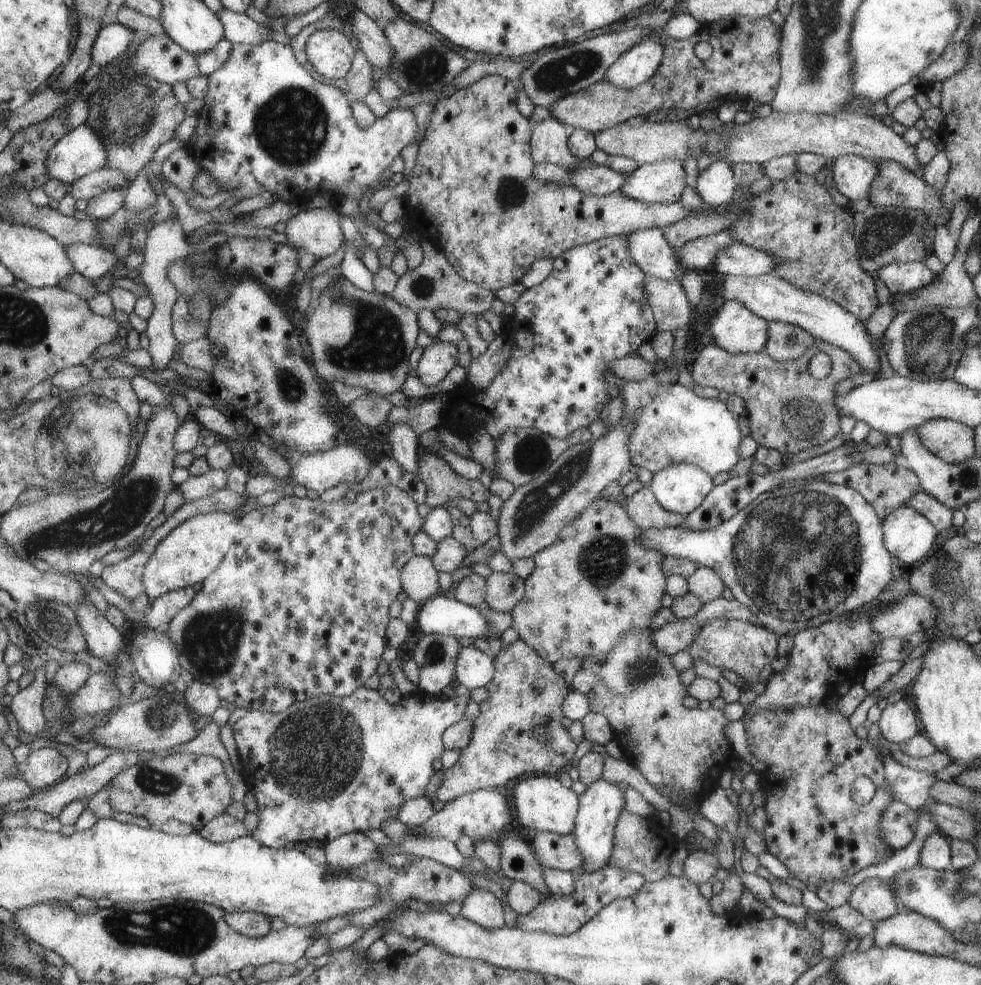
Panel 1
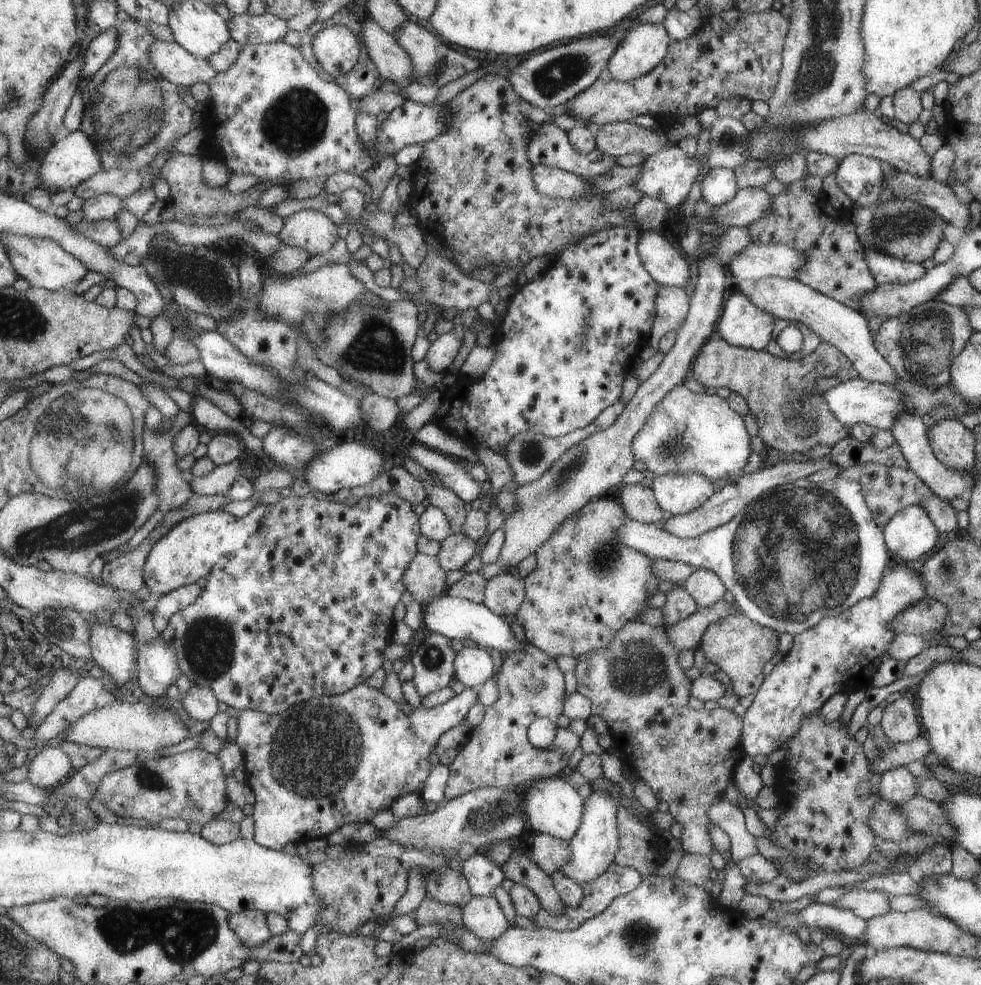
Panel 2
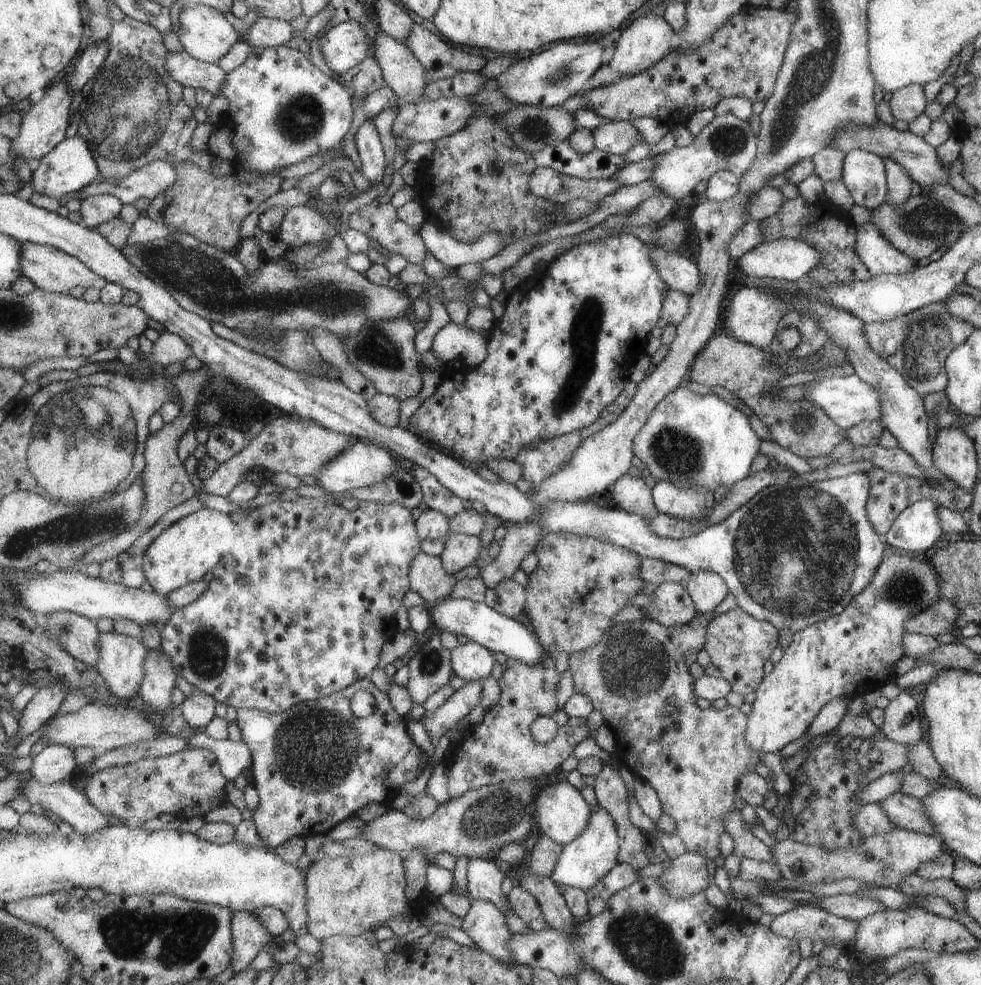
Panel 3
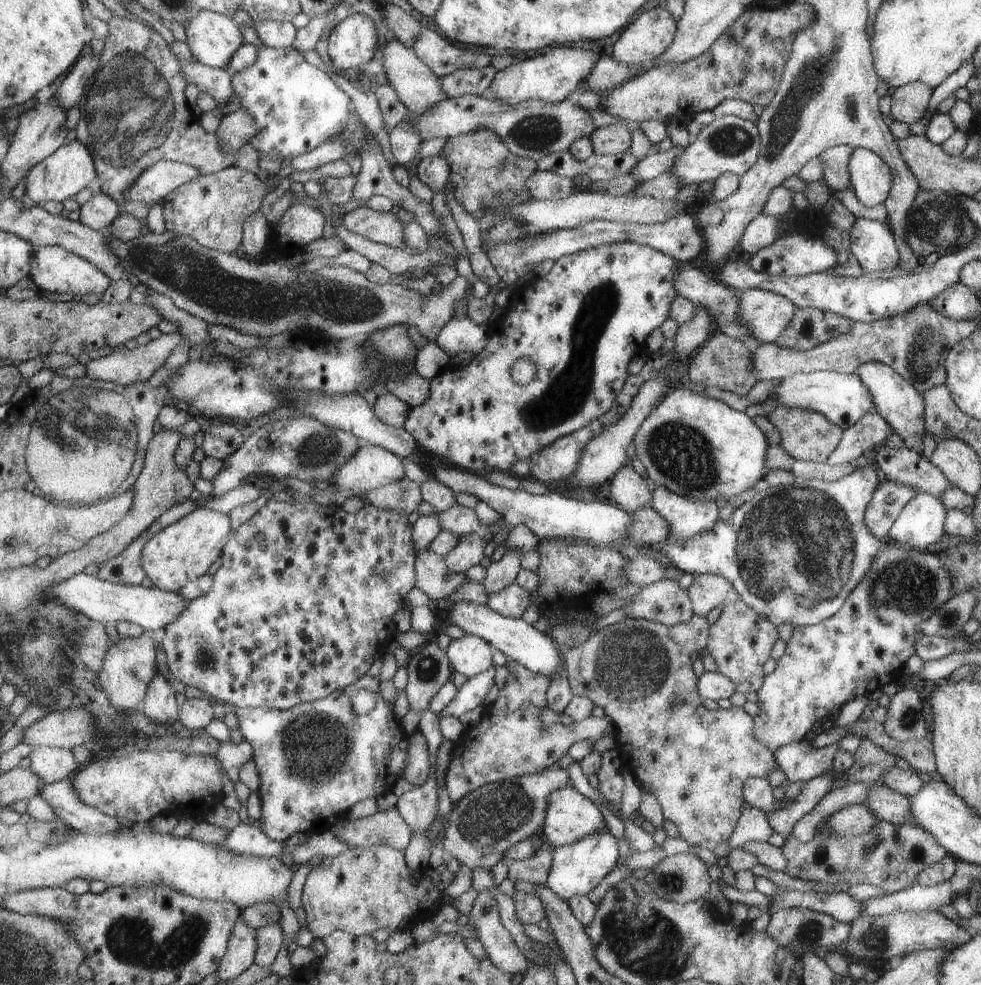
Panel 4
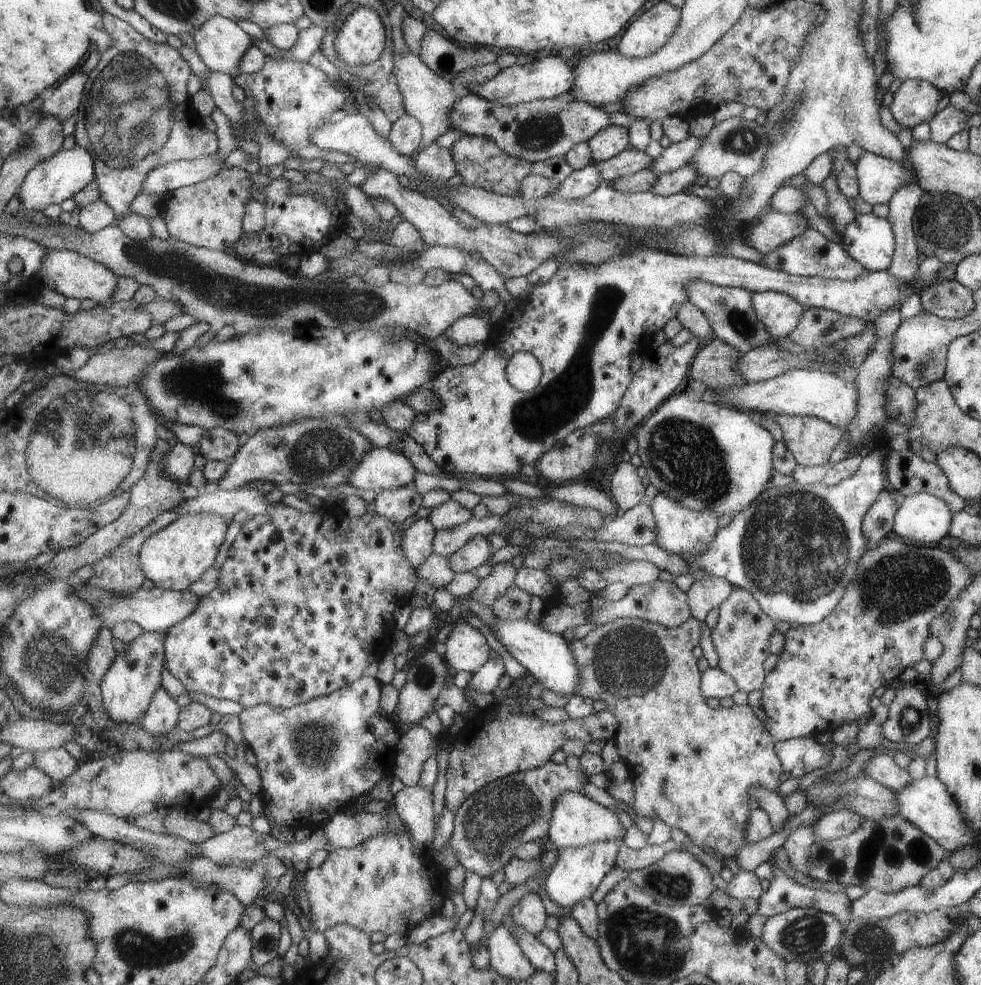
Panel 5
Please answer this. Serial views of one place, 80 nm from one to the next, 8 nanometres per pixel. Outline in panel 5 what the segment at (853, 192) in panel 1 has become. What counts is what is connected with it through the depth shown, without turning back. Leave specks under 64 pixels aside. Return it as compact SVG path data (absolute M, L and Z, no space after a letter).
M863 151L854 164L859 202L866 202L872 207L875 204L887 204L894 196L895 190L907 186L907 182L916 182L914 167L910 163L895 162L891 158Z

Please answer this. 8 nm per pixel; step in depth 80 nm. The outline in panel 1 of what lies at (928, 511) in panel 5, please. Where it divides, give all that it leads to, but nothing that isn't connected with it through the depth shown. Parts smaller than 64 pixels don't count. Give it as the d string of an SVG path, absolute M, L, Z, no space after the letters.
M907 505L897 507L883 519L885 547L905 568L933 548L935 534L935 526Z

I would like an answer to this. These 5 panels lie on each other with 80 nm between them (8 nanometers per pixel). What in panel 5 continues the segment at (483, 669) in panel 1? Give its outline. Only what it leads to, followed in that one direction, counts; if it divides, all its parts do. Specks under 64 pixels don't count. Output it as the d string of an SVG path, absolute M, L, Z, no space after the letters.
M457 620L444 641L444 658L457 672L479 672L489 661L487 638L465 620Z

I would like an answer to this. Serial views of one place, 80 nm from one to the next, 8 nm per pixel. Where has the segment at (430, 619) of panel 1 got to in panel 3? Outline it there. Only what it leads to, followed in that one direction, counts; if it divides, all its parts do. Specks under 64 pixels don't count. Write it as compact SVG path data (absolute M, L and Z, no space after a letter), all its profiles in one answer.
M447 597L431 611L433 624L443 631L450 632L457 636L466 636L471 641L486 646L489 650L501 652L506 658L519 659L521 662L533 665L542 660L547 654L545 648L539 644L535 634L530 628L515 622L512 618L491 610L487 603L476 603L471 599L453 599Z

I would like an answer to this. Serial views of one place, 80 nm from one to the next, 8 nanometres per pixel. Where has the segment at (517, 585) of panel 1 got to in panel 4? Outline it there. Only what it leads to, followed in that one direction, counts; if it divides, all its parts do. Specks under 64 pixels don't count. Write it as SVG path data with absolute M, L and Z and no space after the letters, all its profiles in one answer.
M516 583L505 586L497 594L488 594L487 607L506 618L519 618L530 603L530 594Z

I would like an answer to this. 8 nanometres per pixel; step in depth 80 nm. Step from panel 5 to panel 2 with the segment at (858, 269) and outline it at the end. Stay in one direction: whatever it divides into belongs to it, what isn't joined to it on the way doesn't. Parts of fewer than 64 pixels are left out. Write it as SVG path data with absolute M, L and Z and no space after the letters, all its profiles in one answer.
M749 243L728 262L728 270L736 280L757 280L765 277L793 279L806 258L787 245Z

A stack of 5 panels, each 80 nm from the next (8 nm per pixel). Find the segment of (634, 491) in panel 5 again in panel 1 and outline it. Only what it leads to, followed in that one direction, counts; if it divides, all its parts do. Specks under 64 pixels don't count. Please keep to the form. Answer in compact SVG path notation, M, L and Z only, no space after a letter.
M648 484L643 485L634 494L628 496L625 506L630 519L640 529L677 527L684 519L684 515L665 510L656 501Z

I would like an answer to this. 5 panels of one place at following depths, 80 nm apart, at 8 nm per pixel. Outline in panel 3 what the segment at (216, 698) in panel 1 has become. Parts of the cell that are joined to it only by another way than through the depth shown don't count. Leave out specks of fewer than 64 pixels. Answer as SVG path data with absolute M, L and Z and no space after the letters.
M196 690L184 699L181 711L184 717L197 730L205 730L208 724L216 717L217 699L214 696Z

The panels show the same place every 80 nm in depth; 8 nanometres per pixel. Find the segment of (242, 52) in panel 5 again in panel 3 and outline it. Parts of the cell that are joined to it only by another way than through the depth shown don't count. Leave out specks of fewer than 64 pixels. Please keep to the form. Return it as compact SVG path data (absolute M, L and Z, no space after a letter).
M207 5L183 8L179 15L177 35L183 48L187 49L191 56L217 64L241 38L241 34L222 11Z

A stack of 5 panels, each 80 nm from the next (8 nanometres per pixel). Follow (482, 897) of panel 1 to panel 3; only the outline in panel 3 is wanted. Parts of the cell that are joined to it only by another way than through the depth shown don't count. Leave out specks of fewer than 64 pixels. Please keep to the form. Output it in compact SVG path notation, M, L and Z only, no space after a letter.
M473 899L462 927L487 954L494 955L501 962L515 965L510 959L506 942L512 935L505 925L505 917L492 903L485 899Z

